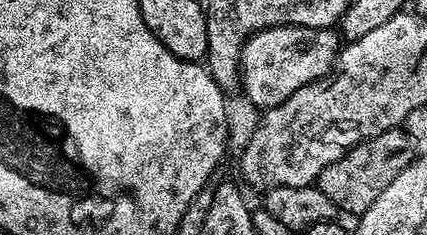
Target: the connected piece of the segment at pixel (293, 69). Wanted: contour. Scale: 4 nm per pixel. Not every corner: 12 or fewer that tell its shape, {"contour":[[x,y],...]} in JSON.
{"contour":[[270,27],[249,36],[239,82],[253,106],[280,107],[329,74],[341,35]]}

